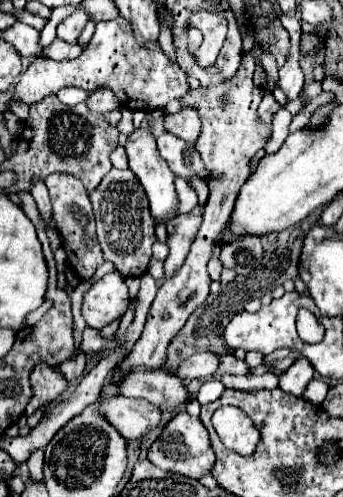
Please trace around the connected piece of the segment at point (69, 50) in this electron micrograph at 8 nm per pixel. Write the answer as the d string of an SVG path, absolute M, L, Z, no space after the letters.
M55 39L43 53L41 57L49 57L49 59L55 59L55 61L63 61L63 59L73 59L81 53L83 49L75 43L75 45L69 45L69 43L61 43L59 39Z

